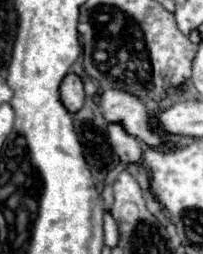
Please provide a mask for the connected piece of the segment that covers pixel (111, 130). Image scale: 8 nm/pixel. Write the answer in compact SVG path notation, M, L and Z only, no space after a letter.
M110 123L108 125L108 141L120 157L120 165L112 171L114 175L124 171L128 163L138 163L142 159L142 149L144 149L142 143L136 137L128 135L120 123Z

